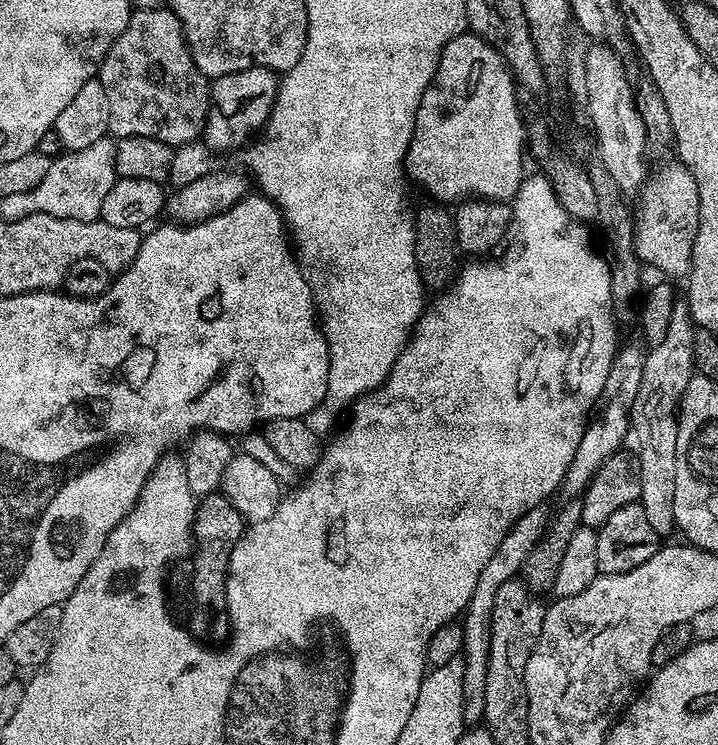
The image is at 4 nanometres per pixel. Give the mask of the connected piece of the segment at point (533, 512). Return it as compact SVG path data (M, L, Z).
M544 506L532 508L522 518L518 518L518 522L508 531L506 538L498 546L498 550L494 550L494 558L490 558L490 562L486 562L486 567L482 569L482 574L478 574L478 586L474 586L474 594L470 598L468 607L462 613L464 630L462 694L464 695L465 725L479 725L484 718L490 626L494 614L494 602L498 598L498 586L519 577L522 562L526 562L526 554L530 554L530 550L534 550L534 546L538 546L538 542L547 533L550 527L550 512L546 509L547 507Z

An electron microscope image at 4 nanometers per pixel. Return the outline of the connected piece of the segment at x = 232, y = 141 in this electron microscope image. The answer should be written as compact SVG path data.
M247 68L234 74L215 77L208 90L208 113L202 133L203 143L216 154L247 145L268 121L279 88L277 73L268 68Z

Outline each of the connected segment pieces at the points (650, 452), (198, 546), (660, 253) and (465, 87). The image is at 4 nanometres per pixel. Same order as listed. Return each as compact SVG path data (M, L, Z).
M678 302L674 306L674 314L670 316L670 330L666 330L666 338L658 342L658 346L648 348L642 366L642 382L638 386L638 398L634 398L634 406L630 417L630 432L636 436L634 455L640 461L640 477L642 478L642 494L638 503L646 510L646 522L654 526L657 536L668 538L676 528L674 518L674 478L678 478L678 430L680 429L680 399L686 394L686 386L690 386L693 376L697 375L694 362L694 342L698 329L692 322L692 315L687 303Z
M217 490L208 496L199 497L196 508L196 517L190 520L192 526L192 543L194 551L191 553L192 560L192 604L196 607L196 617L186 624L187 631L193 640L200 641L205 646L223 646L228 643L232 635L232 623L226 615L228 603L226 602L226 582L228 581L228 563L232 557L234 546L245 534L246 522L238 510L234 510L234 504L230 498L224 496L223 491Z
M673 162L673 164L664 164L656 173L649 175L645 179L644 187L638 193L638 201L640 200L640 216L638 212L638 223L635 225L635 250L640 260L645 265L653 264L660 272L673 272L674 275L680 278L687 277L692 271L692 251L694 250L694 238L698 234L698 222L700 221L700 199L698 198L698 182L690 174L690 170L685 164Z
M461 34L455 36L446 45L440 61L436 67L434 78L430 82L430 86L426 90L426 94L422 98L422 102L418 106L418 114L416 115L416 125L412 131L412 141L408 147L408 158L406 161L406 172L413 181L417 180L426 191L429 192L431 199L436 202L448 202L444 200L452 200L451 202L463 202L469 198L479 198L482 200L495 200L497 202L508 202L516 195L518 187L518 175L516 176L516 163L526 156L526 119L520 113L520 100L516 97L518 91L517 81L514 79L512 69L509 68L507 62L500 54L488 44L481 36L475 34Z

